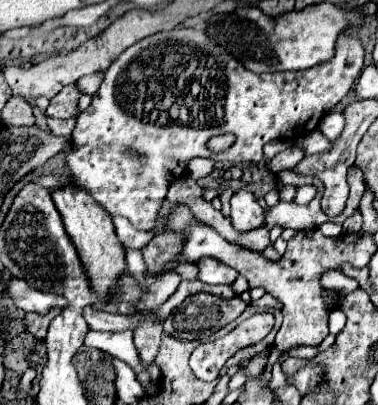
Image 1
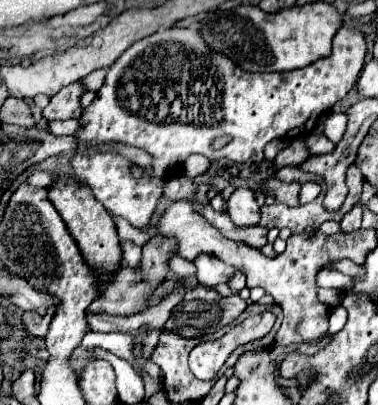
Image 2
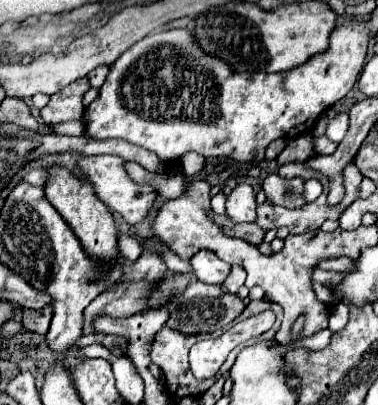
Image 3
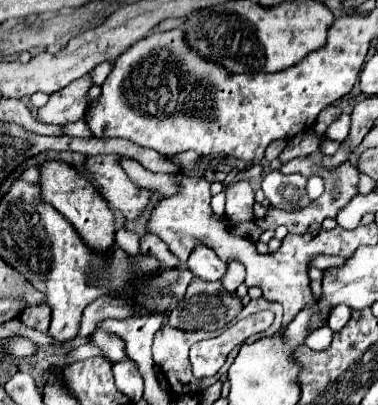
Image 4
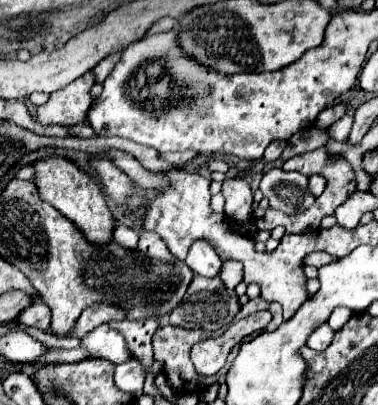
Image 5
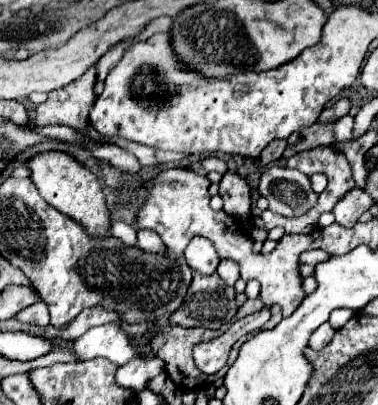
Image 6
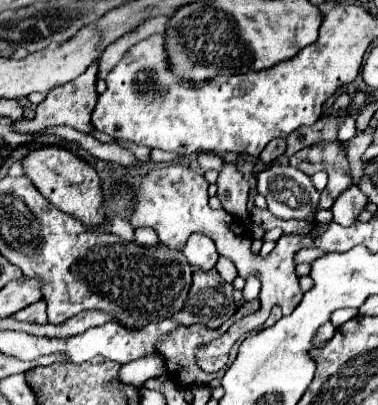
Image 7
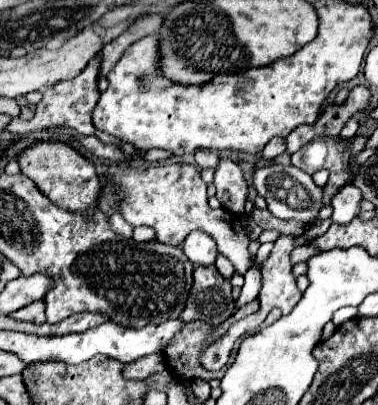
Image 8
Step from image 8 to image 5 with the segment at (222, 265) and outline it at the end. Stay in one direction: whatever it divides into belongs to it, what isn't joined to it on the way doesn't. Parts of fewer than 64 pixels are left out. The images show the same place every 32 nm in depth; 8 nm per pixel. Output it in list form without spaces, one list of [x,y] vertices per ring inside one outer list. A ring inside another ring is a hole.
[[[234,260],[224,262],[224,268],[222,268],[220,278],[222,278],[222,282],[224,282],[226,288],[234,290],[234,288],[242,282],[242,276],[244,276],[244,272],[242,272],[242,262],[234,262]]]

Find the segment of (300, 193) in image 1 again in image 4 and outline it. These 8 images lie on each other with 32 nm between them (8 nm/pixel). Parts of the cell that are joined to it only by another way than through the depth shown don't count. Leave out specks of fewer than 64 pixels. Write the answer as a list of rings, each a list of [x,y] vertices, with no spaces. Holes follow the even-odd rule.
[[[318,176],[310,178],[308,184],[306,184],[306,192],[308,192],[308,198],[310,198],[310,200],[316,200],[316,198],[324,192],[324,182],[322,182],[322,178],[318,178]]]

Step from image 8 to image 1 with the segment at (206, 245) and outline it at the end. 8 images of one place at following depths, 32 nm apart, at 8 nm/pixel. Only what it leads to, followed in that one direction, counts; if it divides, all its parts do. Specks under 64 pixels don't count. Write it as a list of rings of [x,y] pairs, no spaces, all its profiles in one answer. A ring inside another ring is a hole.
[[[202,258],[198,262],[200,268],[200,280],[206,284],[226,284],[232,286],[234,280],[238,278],[238,272],[214,258]]]

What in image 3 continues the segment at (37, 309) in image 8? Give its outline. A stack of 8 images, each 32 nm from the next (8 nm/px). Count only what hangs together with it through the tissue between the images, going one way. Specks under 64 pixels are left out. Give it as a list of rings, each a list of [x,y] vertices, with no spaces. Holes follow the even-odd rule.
[[[44,308],[42,312],[36,312],[36,310],[24,310],[22,314],[22,324],[26,330],[30,332],[36,332],[36,334],[46,334],[48,332],[48,326],[50,326],[50,320],[52,320],[52,308]]]

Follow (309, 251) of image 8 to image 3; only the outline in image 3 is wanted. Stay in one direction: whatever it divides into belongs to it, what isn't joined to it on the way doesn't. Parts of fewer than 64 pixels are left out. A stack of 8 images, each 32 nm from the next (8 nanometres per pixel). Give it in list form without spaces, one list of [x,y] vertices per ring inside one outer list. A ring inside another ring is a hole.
[[[347,257],[323,260],[318,264],[319,268],[326,271],[336,271],[346,273],[353,269],[353,261]]]

